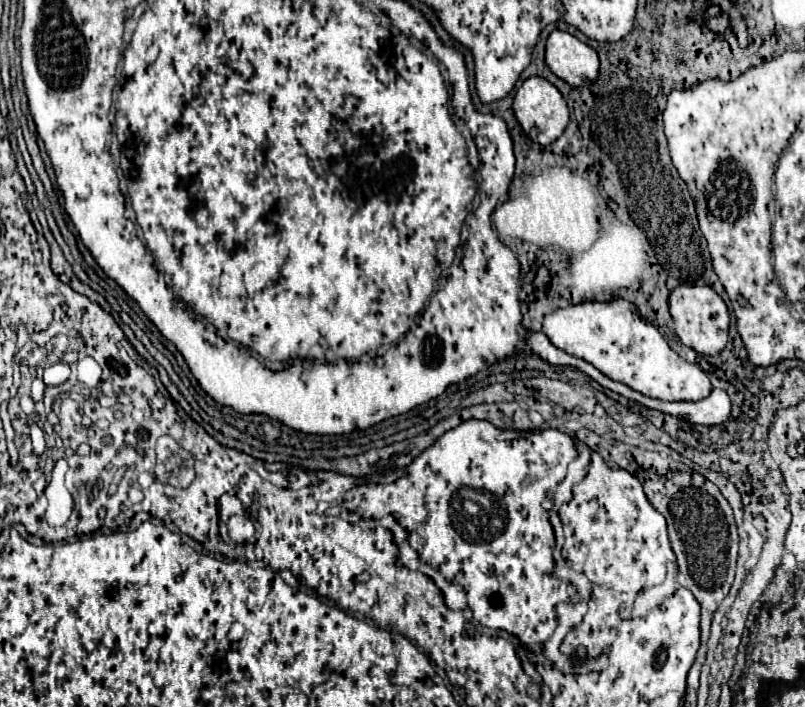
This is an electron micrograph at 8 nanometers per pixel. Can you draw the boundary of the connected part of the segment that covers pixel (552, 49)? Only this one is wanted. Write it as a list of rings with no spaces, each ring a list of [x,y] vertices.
[[[552,31],[546,41],[546,65],[550,71],[572,87],[596,81],[600,61],[596,51],[570,35],[568,31]]]

